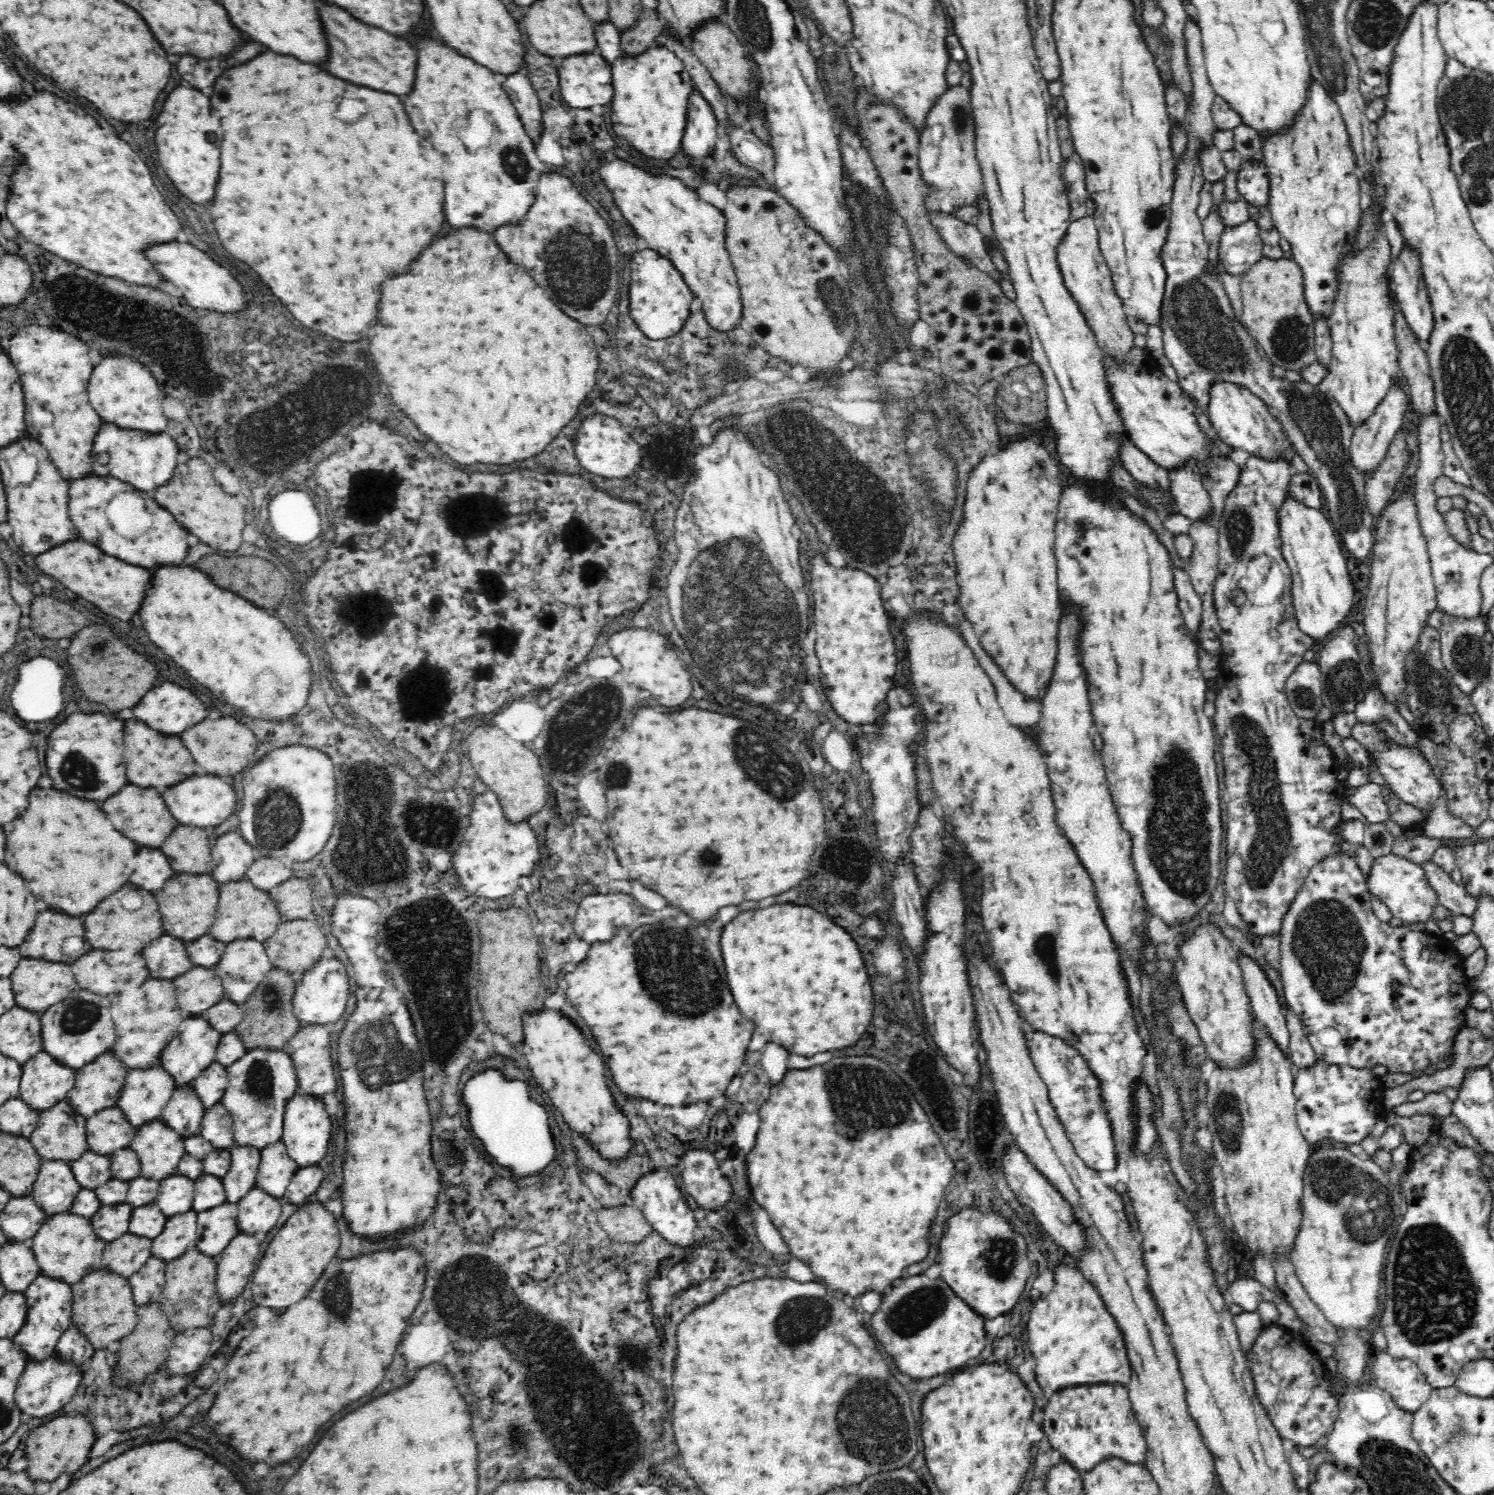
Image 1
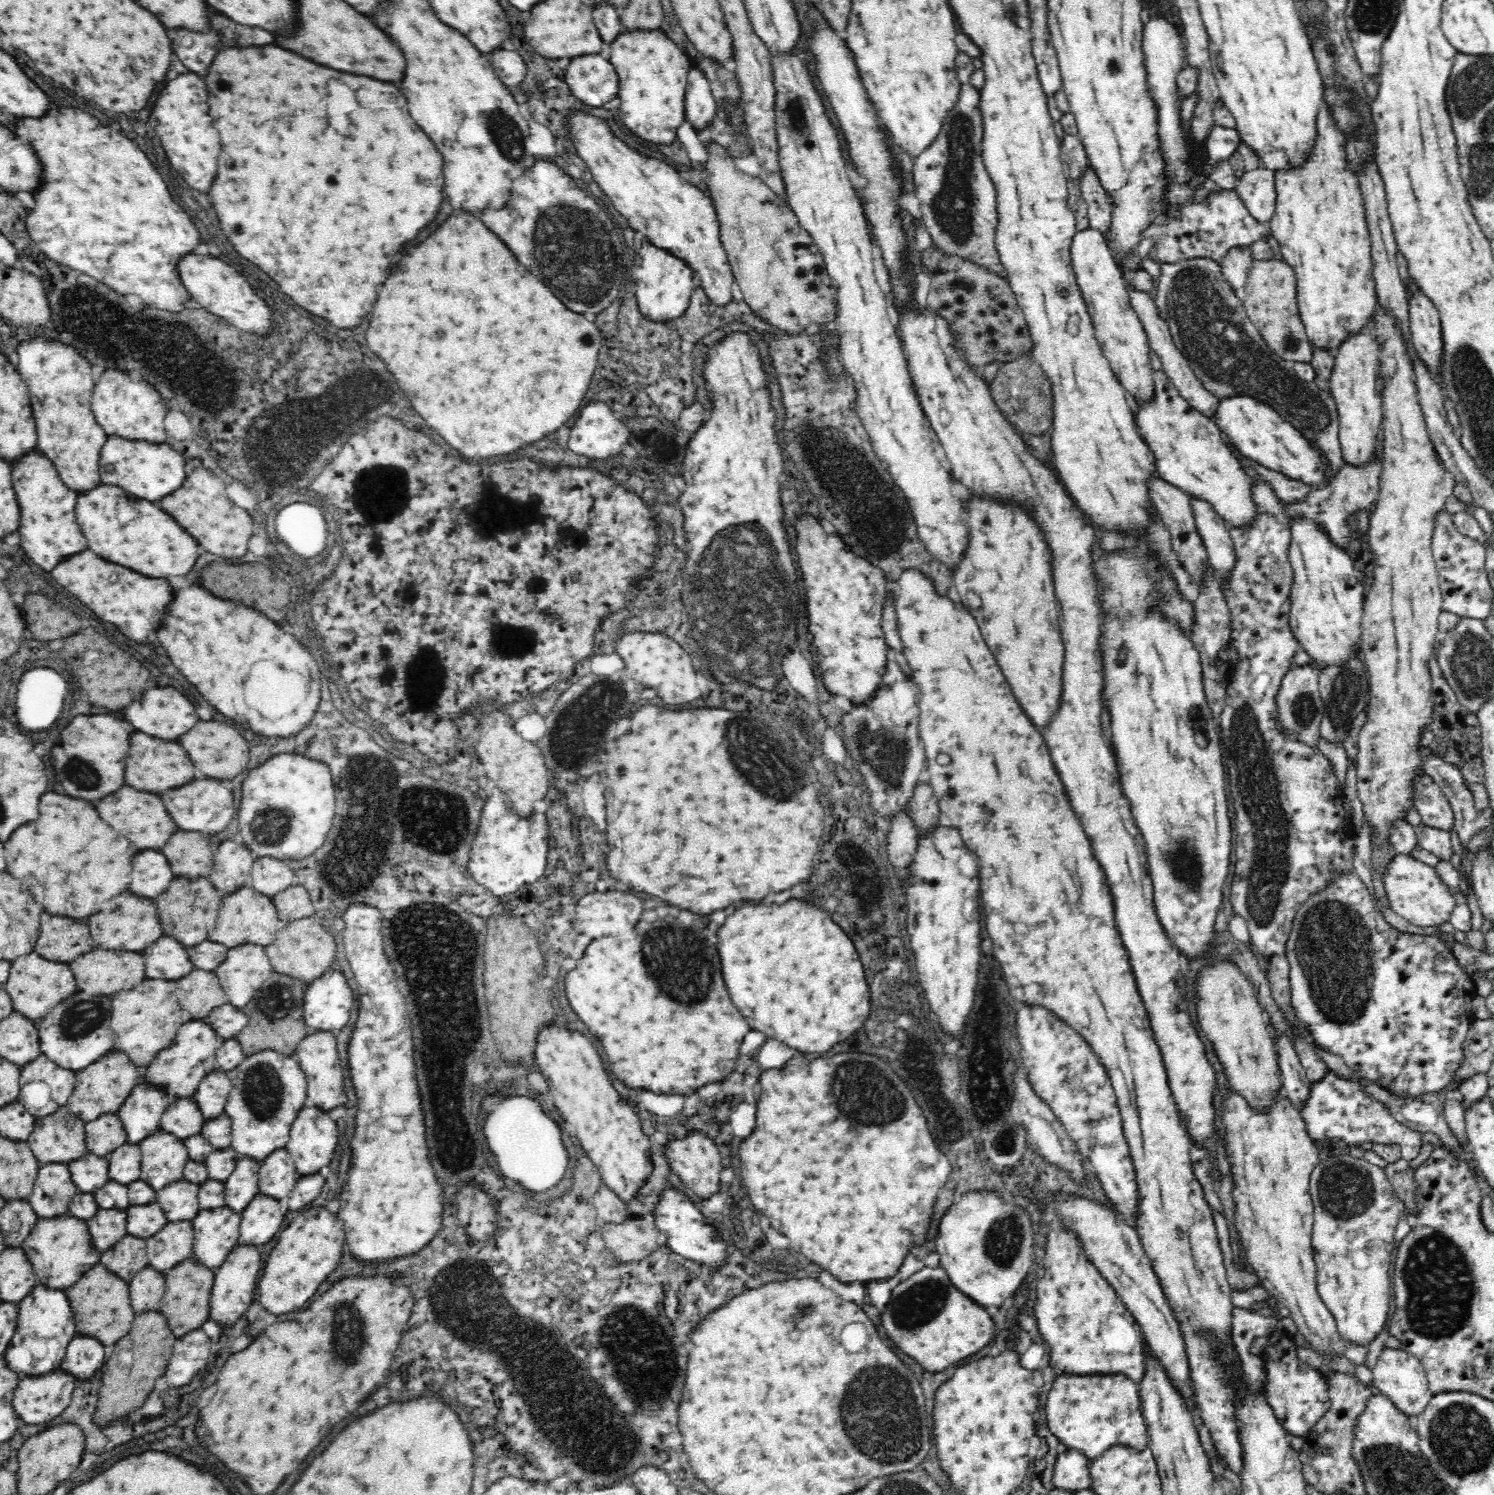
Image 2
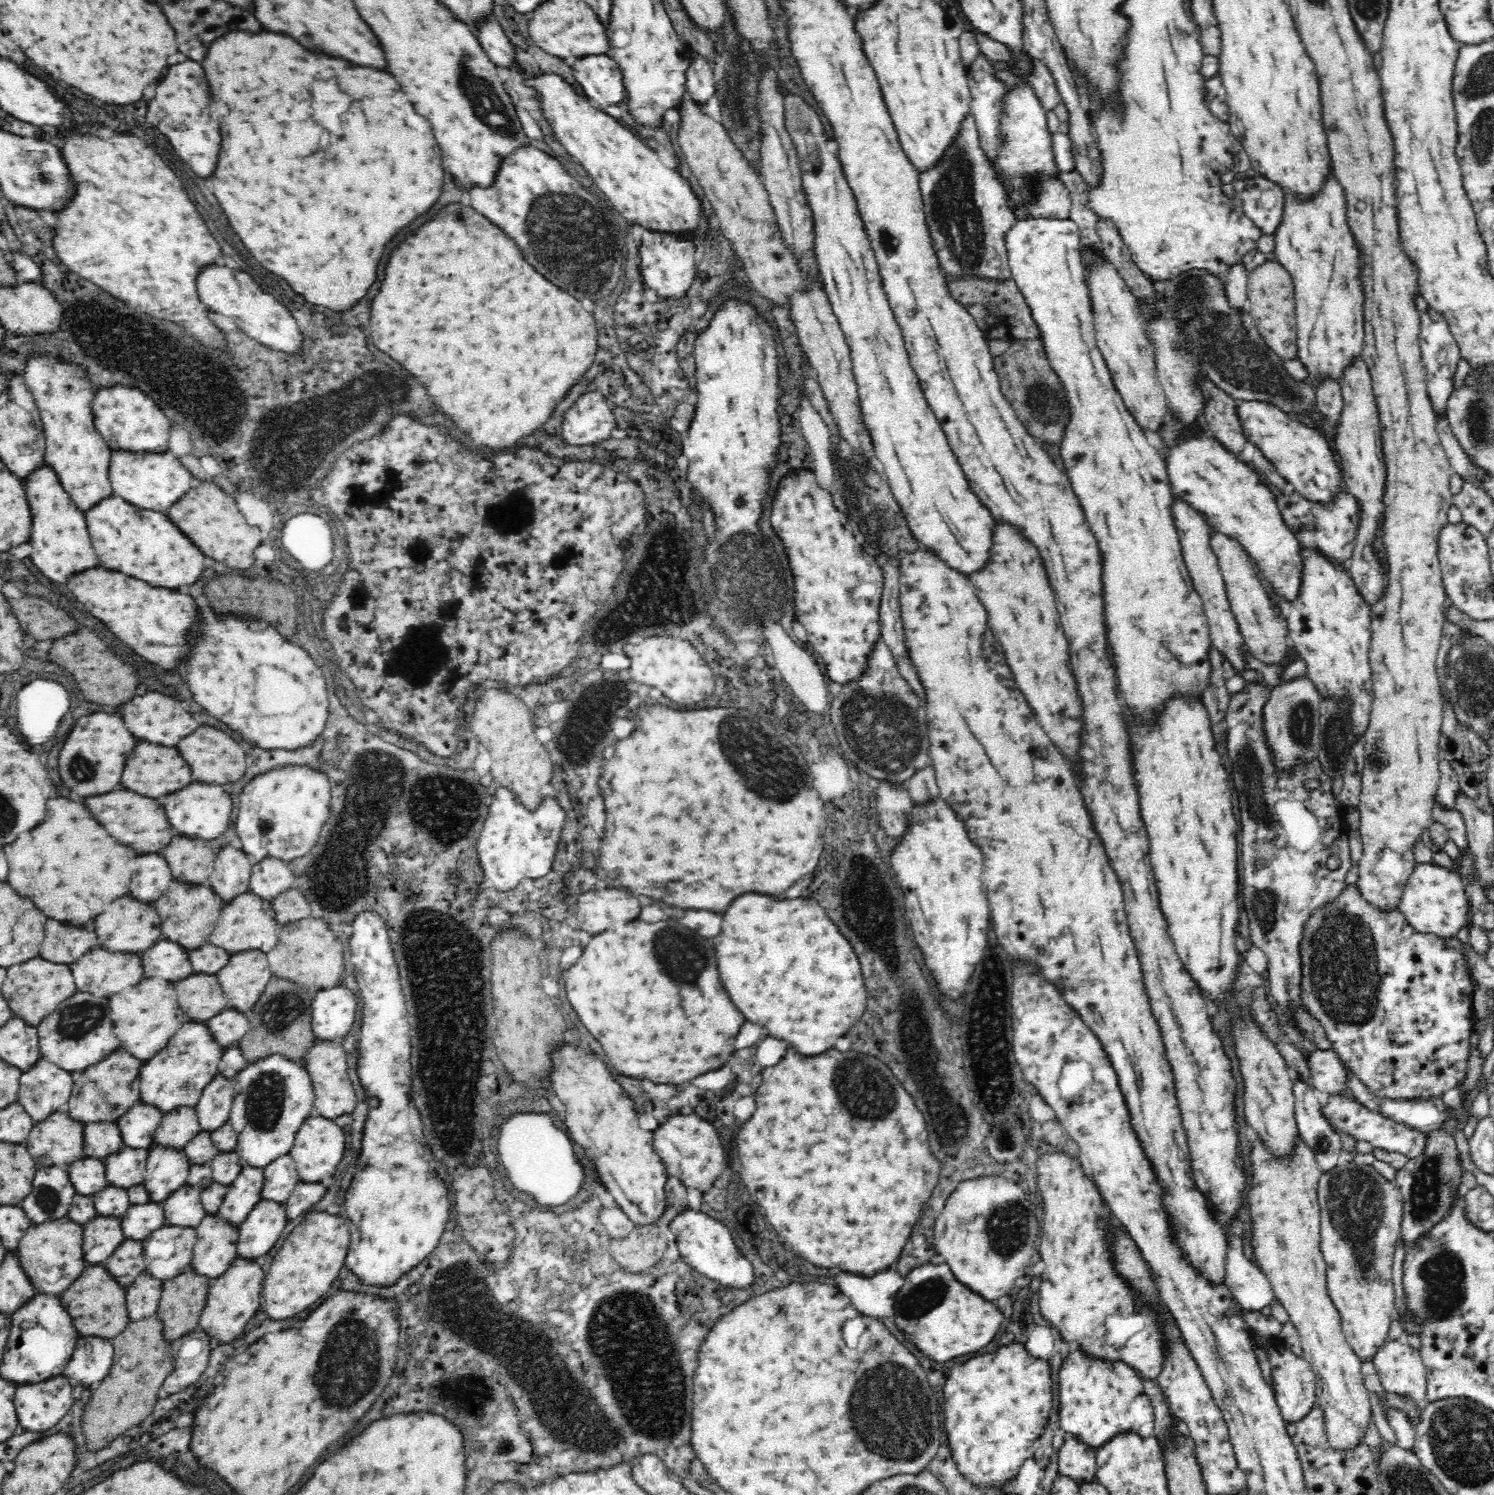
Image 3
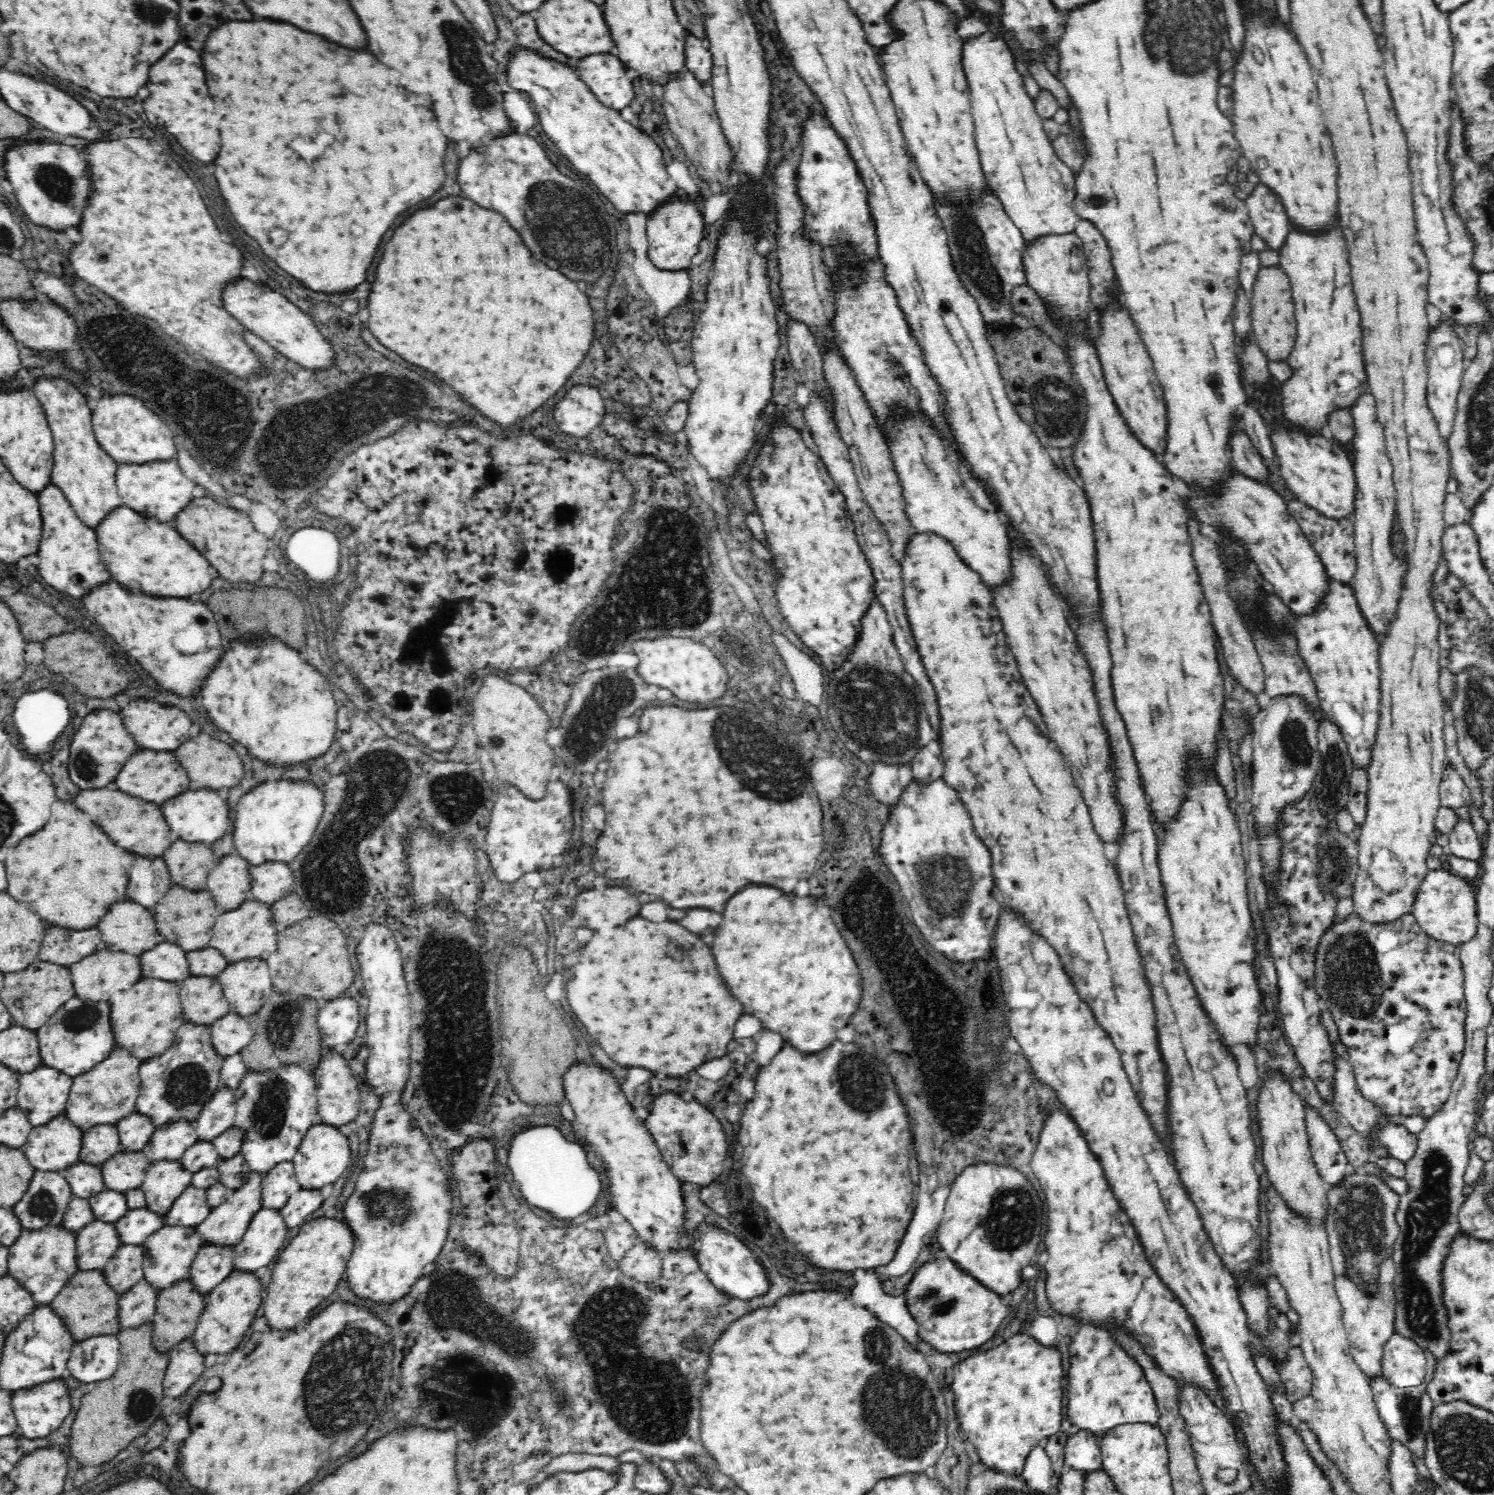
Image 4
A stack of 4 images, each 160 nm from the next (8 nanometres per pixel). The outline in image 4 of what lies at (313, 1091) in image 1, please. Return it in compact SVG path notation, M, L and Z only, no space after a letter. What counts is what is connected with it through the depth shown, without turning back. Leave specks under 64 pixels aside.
M330 1049L322 1054L319 1064L312 1069L312 1075L316 1083L317 1114L322 1123L340 1128L344 1124L350 1124L360 1114L360 1092L356 1077L346 1059L340 1053L340 1049Z

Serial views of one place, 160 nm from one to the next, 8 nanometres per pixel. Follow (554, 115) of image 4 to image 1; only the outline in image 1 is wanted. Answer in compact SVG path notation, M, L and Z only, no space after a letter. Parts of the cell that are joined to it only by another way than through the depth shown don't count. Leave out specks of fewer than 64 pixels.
M604 152L598 160L598 174L606 188L612 192L614 202L618 210L622 212L623 218L630 222L638 237L646 240L646 246L659 252L660 255L672 261L672 264L682 273L686 284L696 297L702 301L706 319L713 328L719 330L732 330L740 324L743 316L742 300L735 270L731 266L731 260L725 247L725 218L722 211L716 206L702 200L697 191L688 187L684 181L670 174L654 174L646 168L640 168L632 164L630 160L624 160L620 156Z

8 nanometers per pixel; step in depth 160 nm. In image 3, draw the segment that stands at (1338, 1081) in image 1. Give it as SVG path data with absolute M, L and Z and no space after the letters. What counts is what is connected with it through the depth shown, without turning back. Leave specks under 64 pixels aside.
M1329 1096L1328 1102L1322 1108L1322 1111L1324 1111L1324 1116L1330 1120L1330 1124L1334 1124L1335 1130L1342 1133L1348 1141L1364 1140L1364 1142L1370 1142L1373 1148L1400 1153L1408 1158L1418 1156L1423 1151L1425 1133L1386 1119L1377 1112L1368 1110L1356 1099L1348 1100L1339 1096Z

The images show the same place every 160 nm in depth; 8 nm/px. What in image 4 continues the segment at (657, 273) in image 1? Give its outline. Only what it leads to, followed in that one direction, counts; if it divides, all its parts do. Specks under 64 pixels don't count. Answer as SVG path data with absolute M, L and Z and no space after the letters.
M679 192L670 195L647 215L648 258L660 270L688 269L691 259L698 252L700 241L704 238L704 228L702 209L692 195L682 195Z

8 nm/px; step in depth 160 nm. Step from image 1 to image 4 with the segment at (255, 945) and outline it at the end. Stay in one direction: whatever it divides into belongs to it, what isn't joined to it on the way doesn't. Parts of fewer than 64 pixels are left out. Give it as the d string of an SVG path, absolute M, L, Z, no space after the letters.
M242 962L238 966L232 966L228 968L218 980L224 988L224 996L230 1003L231 1011L240 1016L252 1016L262 1008L263 1004L266 1004L266 1000L270 998L272 992L272 979L268 974L268 968L266 968L267 962Z

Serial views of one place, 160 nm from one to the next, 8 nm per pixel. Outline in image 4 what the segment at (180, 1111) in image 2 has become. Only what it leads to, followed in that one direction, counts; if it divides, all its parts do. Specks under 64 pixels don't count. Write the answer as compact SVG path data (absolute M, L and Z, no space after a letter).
M174 1122L162 1128L156 1128L150 1142L143 1148L149 1163L160 1160L180 1160L193 1144L198 1142L194 1124L190 1122Z

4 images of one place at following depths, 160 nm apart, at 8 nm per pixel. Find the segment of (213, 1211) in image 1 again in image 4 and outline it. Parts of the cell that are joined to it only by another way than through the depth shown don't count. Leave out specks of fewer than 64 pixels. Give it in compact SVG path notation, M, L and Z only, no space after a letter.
M201 1246L189 1270L189 1280L198 1294L207 1296L232 1274L233 1247Z

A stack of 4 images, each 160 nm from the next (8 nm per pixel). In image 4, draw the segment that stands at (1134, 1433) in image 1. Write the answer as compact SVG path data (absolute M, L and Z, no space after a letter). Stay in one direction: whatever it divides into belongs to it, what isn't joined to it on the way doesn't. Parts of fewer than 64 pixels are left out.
M1091 1322L1082 1323L1071 1346L1067 1414L1074 1430L1094 1431L1101 1437L1118 1424L1157 1424L1158 1405L1142 1365L1122 1348L1109 1330Z

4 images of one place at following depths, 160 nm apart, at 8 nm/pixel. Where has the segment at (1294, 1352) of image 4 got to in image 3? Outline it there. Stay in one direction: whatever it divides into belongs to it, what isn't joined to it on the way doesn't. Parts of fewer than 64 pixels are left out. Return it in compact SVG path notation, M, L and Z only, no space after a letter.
M1270 1346L1269 1363L1274 1375L1275 1400L1285 1421L1296 1422L1312 1411L1316 1402L1315 1376L1303 1356Z

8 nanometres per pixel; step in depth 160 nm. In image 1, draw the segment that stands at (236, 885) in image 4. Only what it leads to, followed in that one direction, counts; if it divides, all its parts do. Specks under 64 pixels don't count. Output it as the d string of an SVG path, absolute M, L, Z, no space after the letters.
M228 832L220 836L214 844L212 852L214 868L208 873L212 874L212 878L220 884L238 882L245 877L256 857L254 848L242 840L238 832Z

